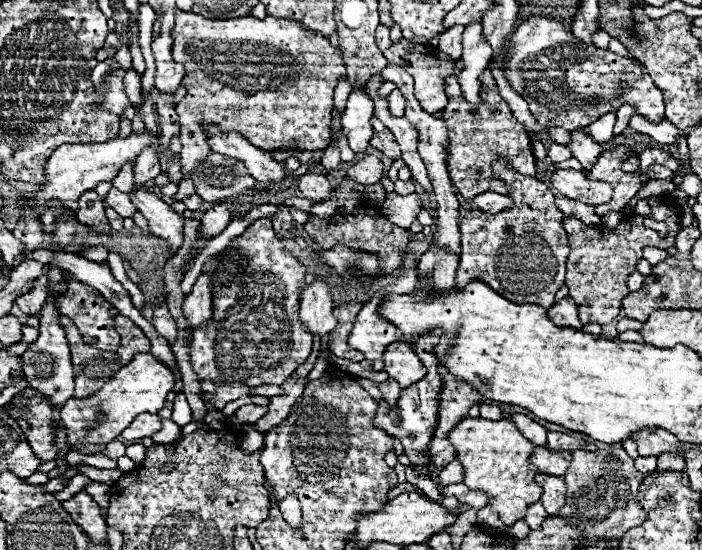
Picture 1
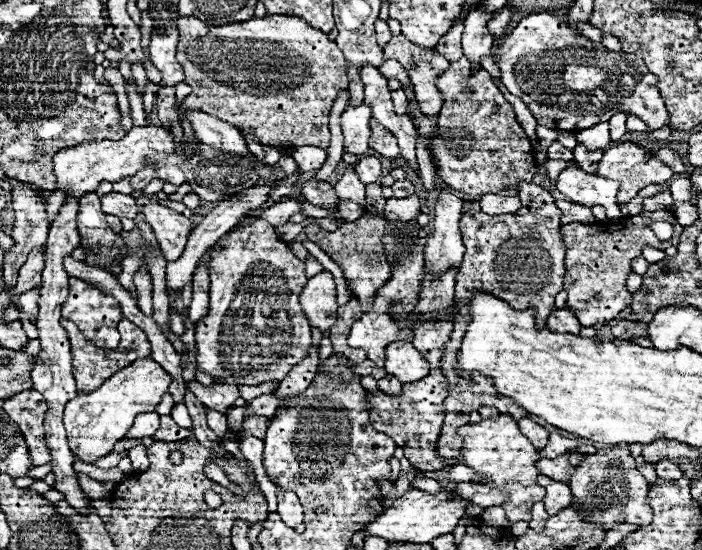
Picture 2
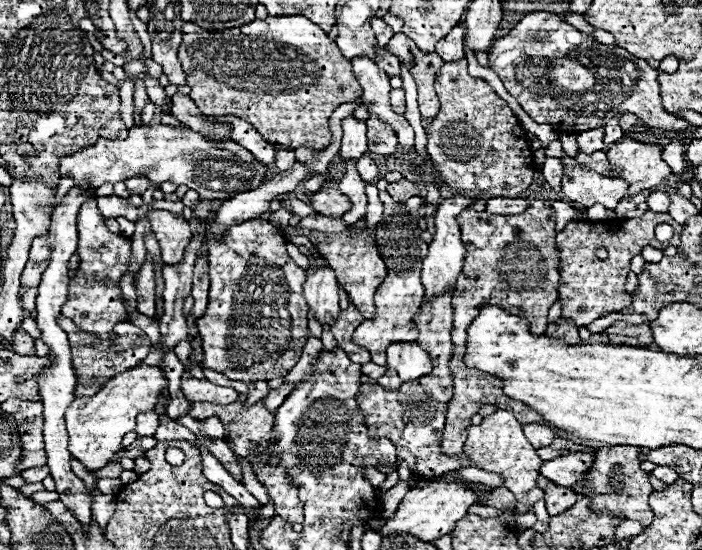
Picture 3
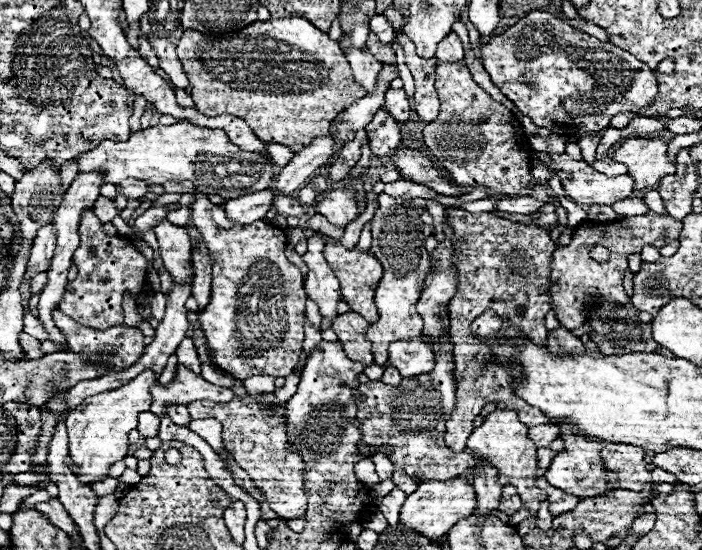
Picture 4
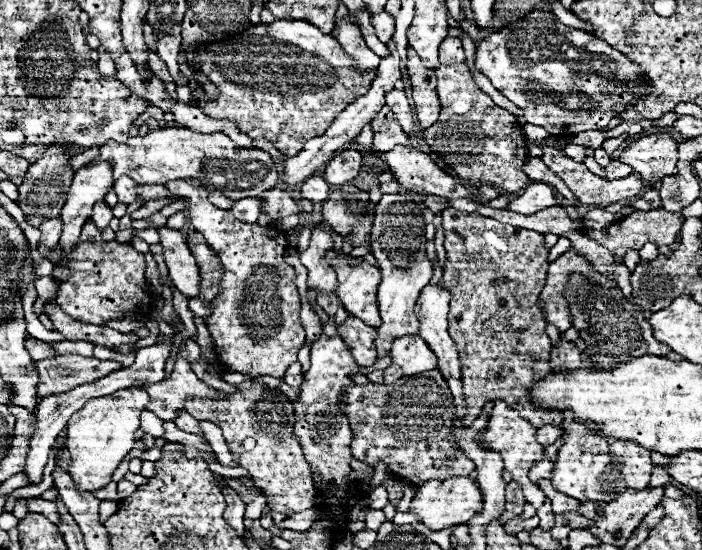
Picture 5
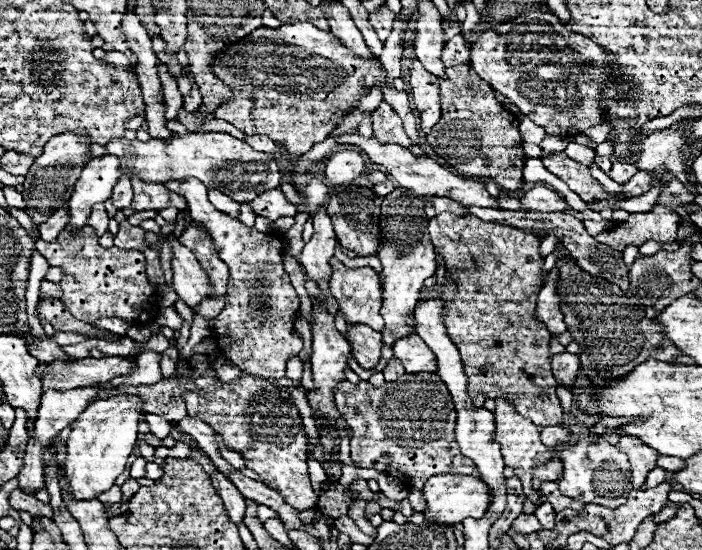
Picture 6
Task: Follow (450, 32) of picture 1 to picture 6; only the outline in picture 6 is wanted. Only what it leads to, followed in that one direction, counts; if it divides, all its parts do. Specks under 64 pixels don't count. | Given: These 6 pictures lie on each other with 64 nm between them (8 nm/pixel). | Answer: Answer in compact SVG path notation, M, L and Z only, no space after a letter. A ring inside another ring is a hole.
M454 36L444 44L442 50L442 62L444 66L456 66L456 64L468 64L470 62L470 50L466 46L466 40L462 36Z

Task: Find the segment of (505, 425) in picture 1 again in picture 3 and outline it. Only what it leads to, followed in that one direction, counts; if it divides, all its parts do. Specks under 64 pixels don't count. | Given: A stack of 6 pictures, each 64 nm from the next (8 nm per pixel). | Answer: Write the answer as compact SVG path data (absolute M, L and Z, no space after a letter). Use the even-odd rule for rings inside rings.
M496 410L492 416L486 416L482 420L482 424L468 426L466 434L468 434L468 438L464 442L464 454L472 460L472 464L476 468L500 474L502 486L512 490L516 496L516 506L510 510L514 514L514 522L518 526L522 526L524 530L532 528L532 522L536 522L534 504L536 504L536 500L544 498L544 492L536 486L536 478L540 474L538 470L540 470L542 460L538 458L536 448L532 448L532 444L526 440L524 432L522 432L522 424L514 418L512 412Z

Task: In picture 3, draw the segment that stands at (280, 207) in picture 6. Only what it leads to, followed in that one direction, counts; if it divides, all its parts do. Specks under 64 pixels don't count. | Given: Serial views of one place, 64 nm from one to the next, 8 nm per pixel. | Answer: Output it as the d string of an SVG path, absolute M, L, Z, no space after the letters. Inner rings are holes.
M288 198L288 200L282 200L282 206L290 208L290 210L292 210L292 214L298 214L300 218L310 216L310 214L316 214L316 212L314 212L314 208L312 208L310 204L306 204L306 202L298 200L298 198Z

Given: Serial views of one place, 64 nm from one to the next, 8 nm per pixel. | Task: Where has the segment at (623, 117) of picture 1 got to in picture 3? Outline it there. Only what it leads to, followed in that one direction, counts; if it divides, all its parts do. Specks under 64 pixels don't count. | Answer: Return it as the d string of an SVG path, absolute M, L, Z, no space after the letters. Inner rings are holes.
M612 118L612 120L604 126L604 132L606 132L606 136L604 136L604 142L606 142L606 144L614 144L616 140L620 140L620 138L624 136L624 130L620 128L620 118Z

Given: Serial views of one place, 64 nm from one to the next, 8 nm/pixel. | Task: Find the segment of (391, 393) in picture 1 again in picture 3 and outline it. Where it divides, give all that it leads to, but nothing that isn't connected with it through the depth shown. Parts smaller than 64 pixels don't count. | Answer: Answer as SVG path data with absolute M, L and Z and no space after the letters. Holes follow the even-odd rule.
M386 372L382 378L378 378L378 384L386 390L398 390L400 388L400 378L394 372Z

